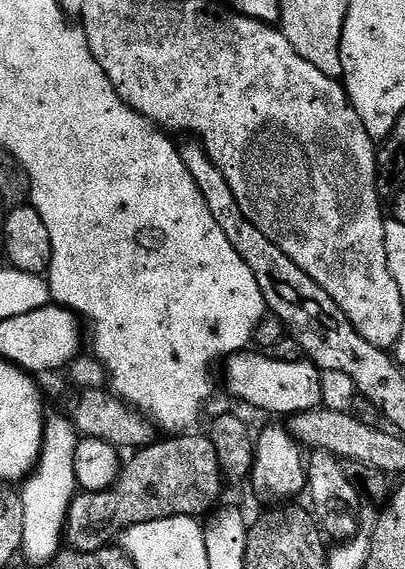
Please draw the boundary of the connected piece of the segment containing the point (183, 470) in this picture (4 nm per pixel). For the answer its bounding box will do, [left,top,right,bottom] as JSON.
[64,433,223,551]

